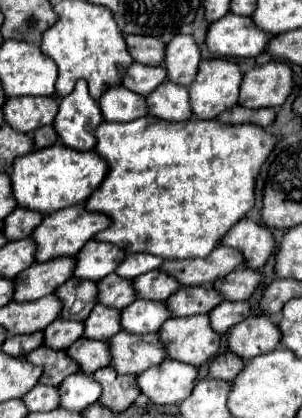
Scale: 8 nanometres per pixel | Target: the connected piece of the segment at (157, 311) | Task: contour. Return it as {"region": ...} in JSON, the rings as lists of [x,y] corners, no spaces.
{"region":[[[138,298],[128,308],[122,310],[122,328],[132,334],[148,334],[158,332],[160,326],[172,318],[172,312],[164,302],[158,300],[142,300]]]}

